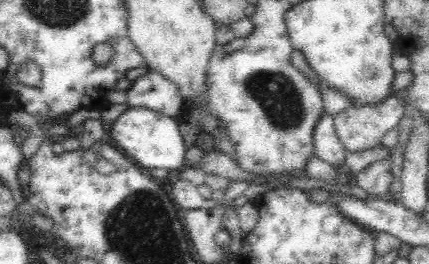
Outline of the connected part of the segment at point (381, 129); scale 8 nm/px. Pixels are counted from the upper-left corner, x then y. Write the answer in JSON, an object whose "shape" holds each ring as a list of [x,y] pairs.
{"shape":[[[393,95],[385,98],[380,104],[349,106],[343,112],[333,115],[332,118],[334,119],[336,136],[339,138],[345,151],[351,153],[363,152],[367,148],[372,150],[385,148],[382,139],[388,131],[398,126],[400,120],[407,112],[406,107]]]}

